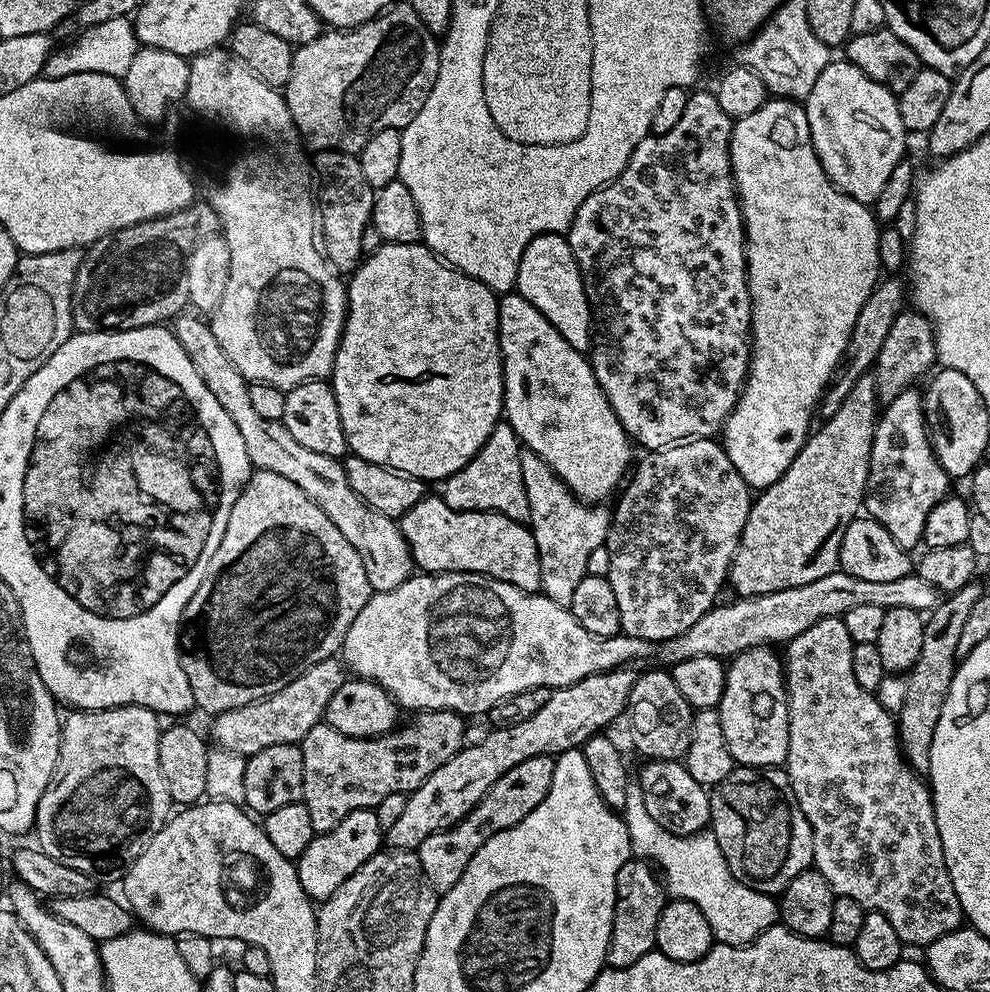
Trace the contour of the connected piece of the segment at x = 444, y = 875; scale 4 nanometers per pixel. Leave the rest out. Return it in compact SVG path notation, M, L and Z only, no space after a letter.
M535 756L526 758L526 762L518 762L518 766L506 770L506 774L490 786L487 794L460 821L446 830L430 834L430 838L420 844L418 855L422 870L437 894L449 892L454 882L462 878L466 866L470 866L470 858L478 854L487 840L502 830L510 830L510 826L518 826L518 822L522 822L522 818L546 798L550 782L554 782L555 765L555 759L550 756Z

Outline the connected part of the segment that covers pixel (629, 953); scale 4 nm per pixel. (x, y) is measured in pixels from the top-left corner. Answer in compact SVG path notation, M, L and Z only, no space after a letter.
M643 858L627 860L622 870L618 870L614 922L606 961L609 968L630 966L656 947L658 918L662 918L662 910L666 903L666 889L661 877L657 873L655 876L652 871L654 871L653 865Z

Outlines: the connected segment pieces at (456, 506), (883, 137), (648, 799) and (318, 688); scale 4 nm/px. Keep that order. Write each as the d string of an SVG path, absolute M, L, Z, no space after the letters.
M507 422L497 424L486 438L484 445L458 470L443 481L442 498L450 510L459 512L497 512L511 520L528 520L530 502L526 498L526 486L522 482L522 445L516 431Z
M846 58L833 59L818 74L818 82L814 82L814 90L803 101L804 113L808 119L808 129L812 135L812 149L818 154L820 165L830 182L838 190L845 192L850 198L872 206L878 194L894 174L894 166L905 159L904 147L908 144L910 133L902 122L902 114L898 114L898 96L889 85L874 82L874 78L866 78L856 64Z
M654 760L645 763L638 783L644 792L644 805L650 810L650 818L676 836L692 836L703 832L710 824L710 792L704 785L694 782L678 760Z
M339 659L323 660L321 664L310 666L294 682L282 686L274 694L261 700L250 702L246 706L231 708L225 712L215 713L212 720L211 739L217 745L242 757L258 754L258 750L266 750L266 746L275 744L299 744L300 739L311 730L315 724L324 719L324 711L334 696L334 690L342 686L346 679L346 668Z

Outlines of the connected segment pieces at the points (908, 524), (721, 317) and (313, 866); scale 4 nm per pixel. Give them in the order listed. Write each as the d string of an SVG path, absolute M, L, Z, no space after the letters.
M915 387L908 388L894 402L883 405L876 421L876 437L870 454L868 483L864 485L863 507L906 550L924 538L930 510L949 495L950 477L938 462L932 448L930 428L924 414L924 401Z
M693 91L686 102L686 111L682 114L682 118L678 118L678 126L674 126L674 130L670 130L661 136L650 134L646 139L640 140L638 146L633 148L630 154L630 162L625 164L624 169L620 171L616 179L611 180L609 184L605 184L603 188L598 189L596 192L591 192L586 198L586 202L582 202L582 206L578 206L574 222L568 227L566 233L569 246L580 267L580 273L584 279L584 289L588 295L588 301L592 307L592 315L594 317L595 336L590 349L590 363L592 369L598 378L598 382L602 386L602 390L606 394L606 398L610 402L610 406L614 410L614 414L618 414L618 418L628 431L629 437L635 438L638 444L639 442L645 444L645 449L648 450L666 448L669 444L678 444L693 438L715 437L717 433L723 429L725 420L728 419L728 416L732 412L732 407L736 405L736 400L740 397L740 389L748 371L748 361L750 359L749 340L752 331L752 299L750 298L750 290L748 289L748 263L746 262L746 254L744 253L744 219L740 213L740 202L732 179L732 163L730 162L730 150L728 149L730 146L730 138L732 137L733 123L733 117L728 116L726 110L722 110L722 106L718 106L718 98L716 97L715 91Z
M371 808L354 810L346 814L346 818L342 818L342 822L334 826L334 830L312 837L306 850L302 850L300 859L295 861L298 882L302 882L302 890L306 890L312 901L329 900L334 890L338 890L338 886L342 886L342 882L346 882L350 874L360 869L370 857L381 851L381 848L382 829L375 811Z

